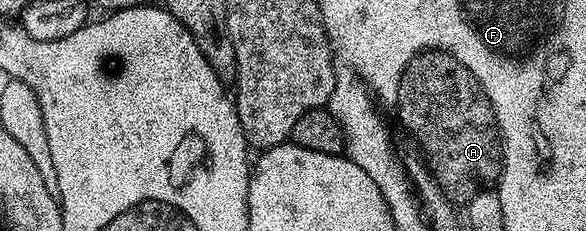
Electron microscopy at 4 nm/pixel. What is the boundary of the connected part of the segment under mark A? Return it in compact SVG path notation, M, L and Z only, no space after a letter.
M426 50L410 55L409 64L397 81L396 104L402 126L413 135L433 181L441 187L441 192L448 200L468 202L476 192L496 185L501 179L503 145L495 110L471 70L467 70L467 66L463 66L449 52Z

